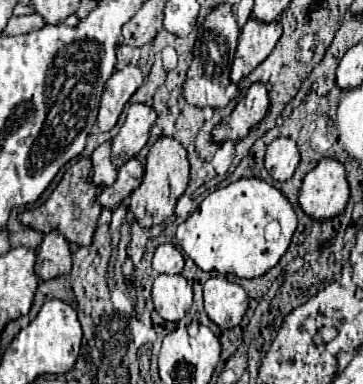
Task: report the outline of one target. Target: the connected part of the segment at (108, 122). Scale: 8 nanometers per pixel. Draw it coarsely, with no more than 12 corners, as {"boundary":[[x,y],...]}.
{"boundary":[[140,68],[116,70],[106,82],[98,126],[114,128],[130,96],[142,86]]}

